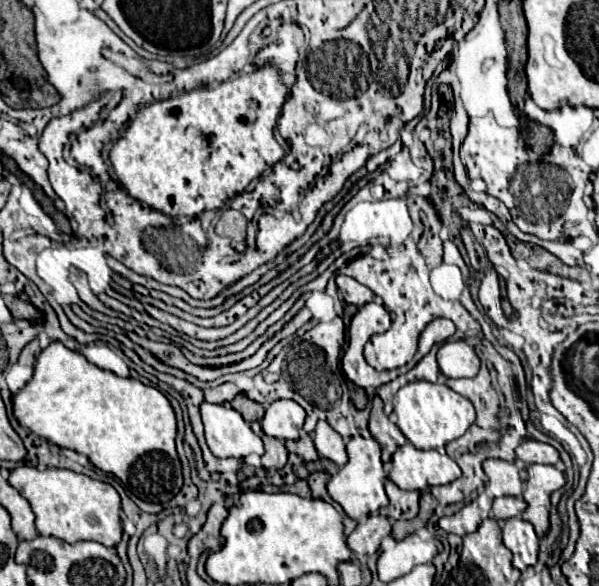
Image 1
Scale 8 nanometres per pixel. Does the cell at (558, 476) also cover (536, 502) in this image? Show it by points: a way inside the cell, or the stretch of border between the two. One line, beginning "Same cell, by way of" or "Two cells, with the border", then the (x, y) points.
Same cell, by way of (540, 492)

